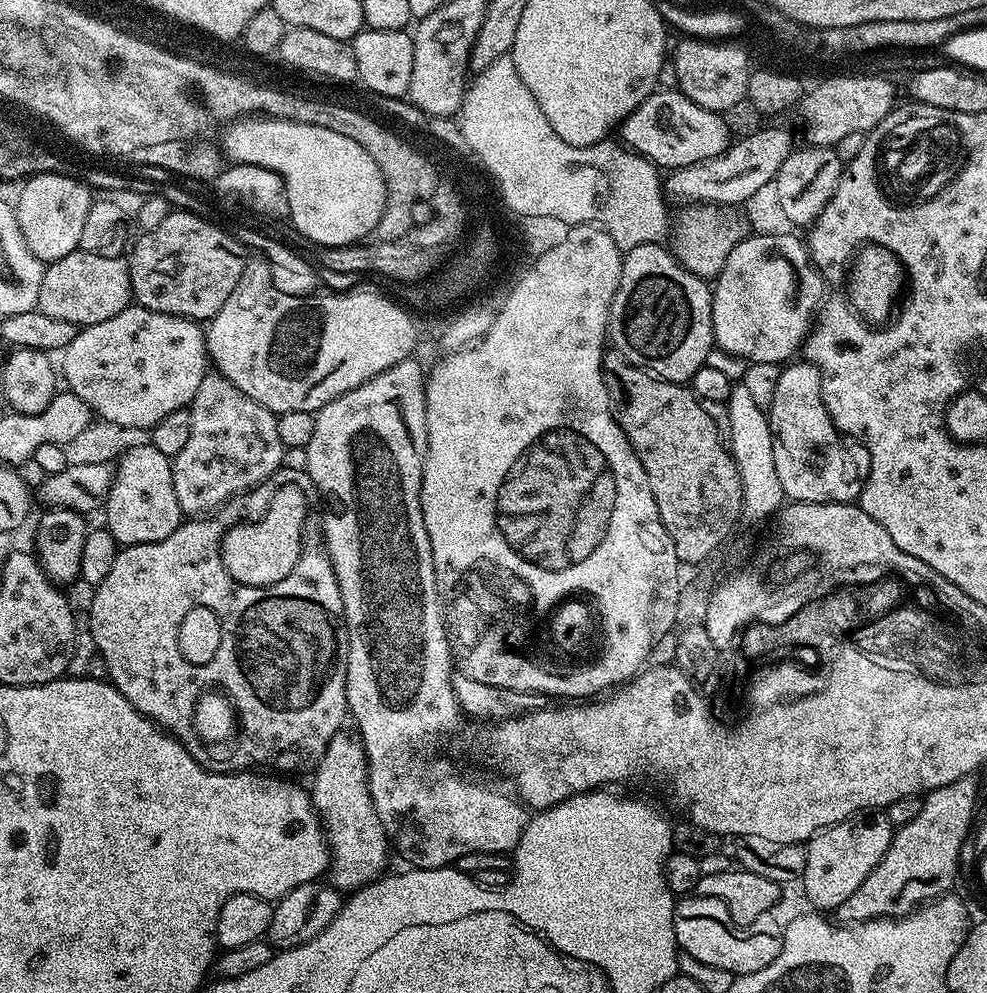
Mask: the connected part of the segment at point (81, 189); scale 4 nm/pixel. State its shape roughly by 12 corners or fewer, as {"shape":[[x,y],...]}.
{"shape":[[62,173],[30,176],[21,232],[38,259],[79,249],[94,192]]}

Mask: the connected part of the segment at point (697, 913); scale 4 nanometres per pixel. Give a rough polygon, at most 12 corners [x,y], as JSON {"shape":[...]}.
{"shape":[[722,901],[675,905],[677,945],[698,962],[743,974],[778,958],[772,914],[740,924]]}

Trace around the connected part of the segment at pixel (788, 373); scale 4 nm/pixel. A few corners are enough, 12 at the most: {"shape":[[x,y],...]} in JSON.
{"shape":[[810,363],[781,367],[766,412],[784,495],[853,503]]}

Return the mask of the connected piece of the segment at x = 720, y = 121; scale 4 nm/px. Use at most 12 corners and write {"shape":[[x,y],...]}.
{"shape":[[651,92],[618,126],[657,169],[730,146],[728,124],[683,92]]}

